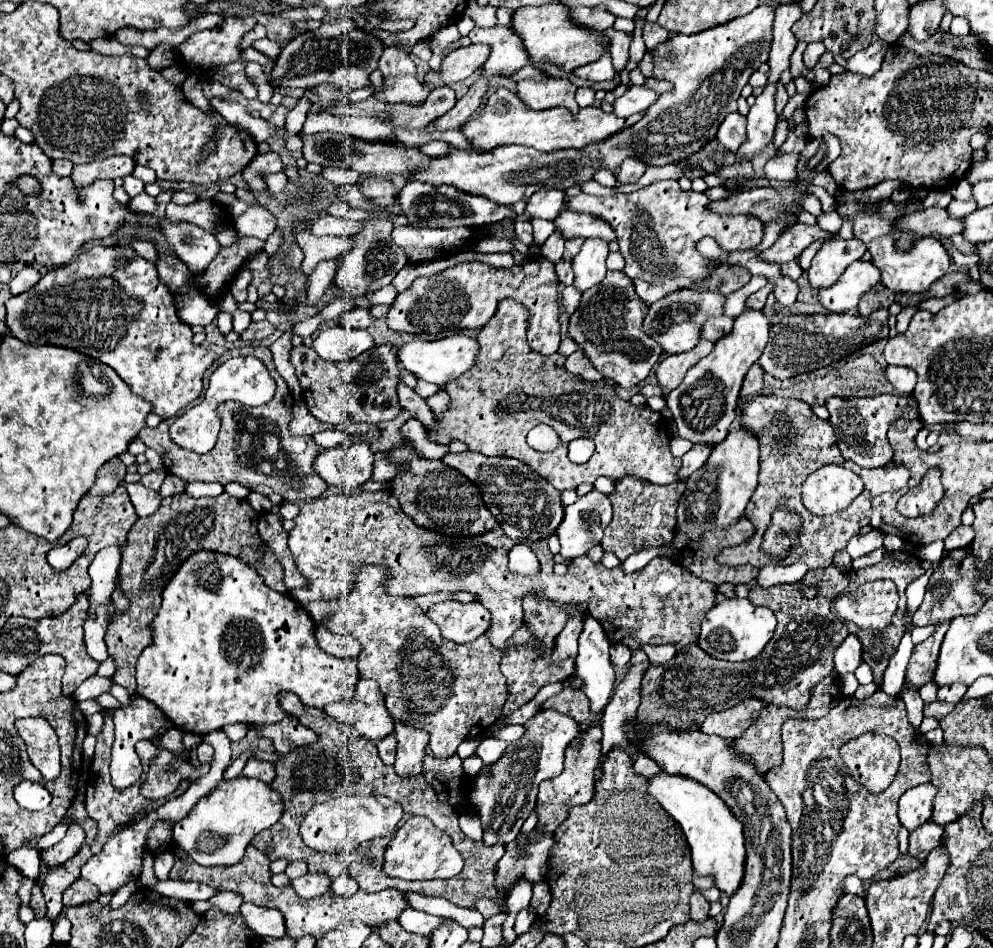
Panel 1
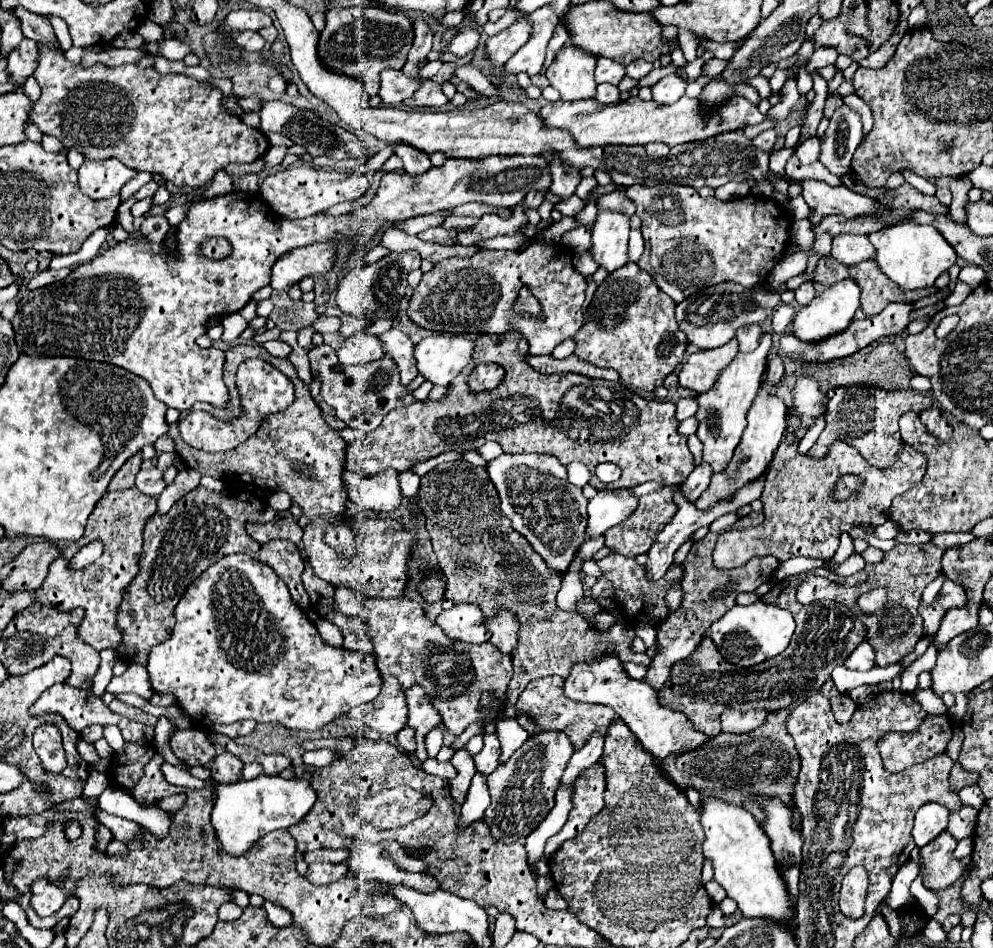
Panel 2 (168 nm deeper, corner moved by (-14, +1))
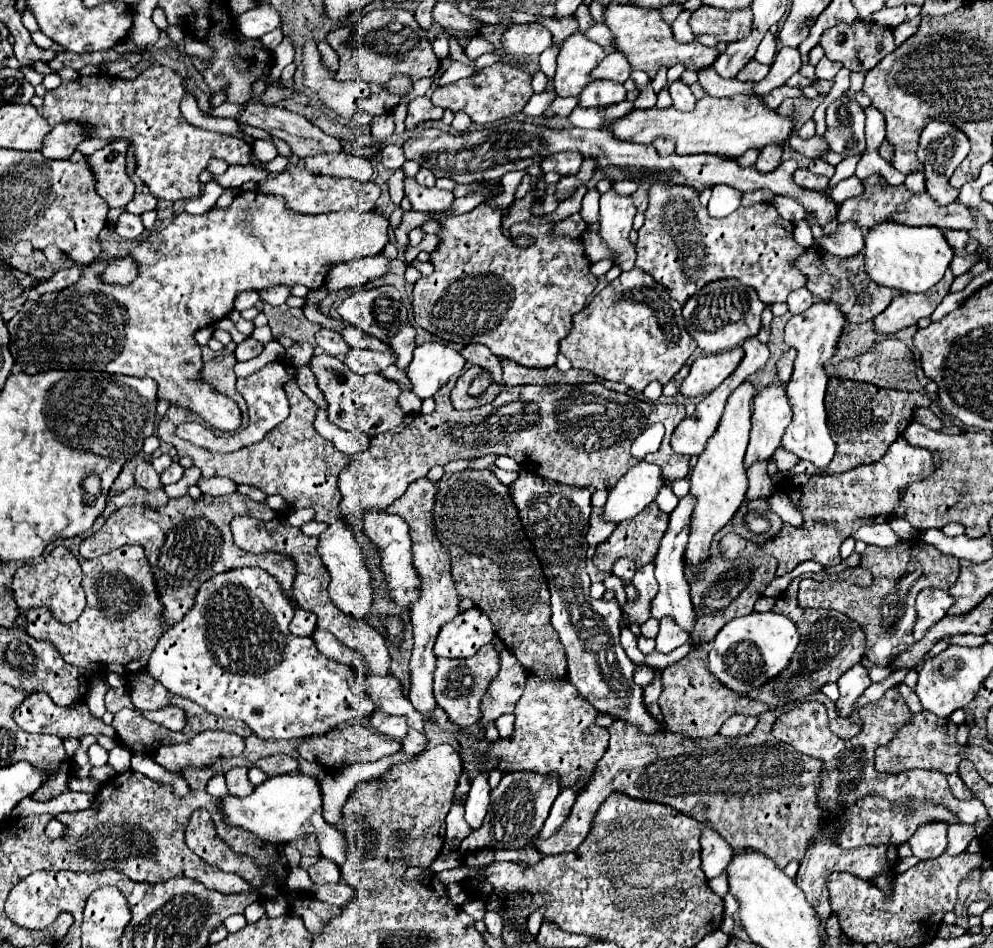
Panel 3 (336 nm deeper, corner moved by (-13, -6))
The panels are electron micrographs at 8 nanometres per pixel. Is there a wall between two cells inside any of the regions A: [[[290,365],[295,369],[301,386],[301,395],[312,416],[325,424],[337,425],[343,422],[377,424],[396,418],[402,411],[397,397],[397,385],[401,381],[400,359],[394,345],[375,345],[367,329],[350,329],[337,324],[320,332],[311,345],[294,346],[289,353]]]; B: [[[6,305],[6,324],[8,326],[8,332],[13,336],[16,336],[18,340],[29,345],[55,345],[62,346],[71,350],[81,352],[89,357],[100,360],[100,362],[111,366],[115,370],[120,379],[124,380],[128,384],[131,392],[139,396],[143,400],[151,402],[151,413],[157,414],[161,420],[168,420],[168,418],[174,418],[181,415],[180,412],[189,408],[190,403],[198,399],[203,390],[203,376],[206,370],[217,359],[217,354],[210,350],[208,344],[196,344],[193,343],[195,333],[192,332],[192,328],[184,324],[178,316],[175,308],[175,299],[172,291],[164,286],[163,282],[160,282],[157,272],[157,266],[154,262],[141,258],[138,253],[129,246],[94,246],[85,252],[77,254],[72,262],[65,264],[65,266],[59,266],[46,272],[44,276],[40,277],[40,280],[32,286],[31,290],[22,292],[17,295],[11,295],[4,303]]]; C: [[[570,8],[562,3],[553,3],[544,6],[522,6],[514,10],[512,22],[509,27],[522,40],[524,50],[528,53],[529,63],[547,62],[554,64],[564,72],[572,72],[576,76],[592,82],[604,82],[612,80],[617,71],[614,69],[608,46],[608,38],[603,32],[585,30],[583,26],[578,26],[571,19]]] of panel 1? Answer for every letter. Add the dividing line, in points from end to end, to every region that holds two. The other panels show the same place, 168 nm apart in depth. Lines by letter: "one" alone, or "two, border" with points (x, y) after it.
A: two, border (374, 345), (352, 359), (337, 361), (321, 359), (313, 349), (308, 347)
B: one
C: two, border (606, 47), (602, 50), (601, 56), (578, 67), (574, 72)

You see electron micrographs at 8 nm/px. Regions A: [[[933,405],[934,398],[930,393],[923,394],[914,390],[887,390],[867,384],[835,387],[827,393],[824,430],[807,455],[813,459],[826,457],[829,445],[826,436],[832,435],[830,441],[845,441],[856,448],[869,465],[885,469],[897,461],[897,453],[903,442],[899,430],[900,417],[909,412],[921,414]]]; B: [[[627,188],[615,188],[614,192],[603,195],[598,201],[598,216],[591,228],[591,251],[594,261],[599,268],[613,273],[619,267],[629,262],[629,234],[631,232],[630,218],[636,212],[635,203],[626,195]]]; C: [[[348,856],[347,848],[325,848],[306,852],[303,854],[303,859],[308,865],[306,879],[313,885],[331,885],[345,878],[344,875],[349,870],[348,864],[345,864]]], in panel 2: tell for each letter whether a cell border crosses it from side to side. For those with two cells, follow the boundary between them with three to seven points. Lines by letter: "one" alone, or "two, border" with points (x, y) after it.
A: one
B: two, border (598, 210), (618, 210), (629, 218)
C: two, border (344, 863), (317, 861), (312, 862), (308, 866)

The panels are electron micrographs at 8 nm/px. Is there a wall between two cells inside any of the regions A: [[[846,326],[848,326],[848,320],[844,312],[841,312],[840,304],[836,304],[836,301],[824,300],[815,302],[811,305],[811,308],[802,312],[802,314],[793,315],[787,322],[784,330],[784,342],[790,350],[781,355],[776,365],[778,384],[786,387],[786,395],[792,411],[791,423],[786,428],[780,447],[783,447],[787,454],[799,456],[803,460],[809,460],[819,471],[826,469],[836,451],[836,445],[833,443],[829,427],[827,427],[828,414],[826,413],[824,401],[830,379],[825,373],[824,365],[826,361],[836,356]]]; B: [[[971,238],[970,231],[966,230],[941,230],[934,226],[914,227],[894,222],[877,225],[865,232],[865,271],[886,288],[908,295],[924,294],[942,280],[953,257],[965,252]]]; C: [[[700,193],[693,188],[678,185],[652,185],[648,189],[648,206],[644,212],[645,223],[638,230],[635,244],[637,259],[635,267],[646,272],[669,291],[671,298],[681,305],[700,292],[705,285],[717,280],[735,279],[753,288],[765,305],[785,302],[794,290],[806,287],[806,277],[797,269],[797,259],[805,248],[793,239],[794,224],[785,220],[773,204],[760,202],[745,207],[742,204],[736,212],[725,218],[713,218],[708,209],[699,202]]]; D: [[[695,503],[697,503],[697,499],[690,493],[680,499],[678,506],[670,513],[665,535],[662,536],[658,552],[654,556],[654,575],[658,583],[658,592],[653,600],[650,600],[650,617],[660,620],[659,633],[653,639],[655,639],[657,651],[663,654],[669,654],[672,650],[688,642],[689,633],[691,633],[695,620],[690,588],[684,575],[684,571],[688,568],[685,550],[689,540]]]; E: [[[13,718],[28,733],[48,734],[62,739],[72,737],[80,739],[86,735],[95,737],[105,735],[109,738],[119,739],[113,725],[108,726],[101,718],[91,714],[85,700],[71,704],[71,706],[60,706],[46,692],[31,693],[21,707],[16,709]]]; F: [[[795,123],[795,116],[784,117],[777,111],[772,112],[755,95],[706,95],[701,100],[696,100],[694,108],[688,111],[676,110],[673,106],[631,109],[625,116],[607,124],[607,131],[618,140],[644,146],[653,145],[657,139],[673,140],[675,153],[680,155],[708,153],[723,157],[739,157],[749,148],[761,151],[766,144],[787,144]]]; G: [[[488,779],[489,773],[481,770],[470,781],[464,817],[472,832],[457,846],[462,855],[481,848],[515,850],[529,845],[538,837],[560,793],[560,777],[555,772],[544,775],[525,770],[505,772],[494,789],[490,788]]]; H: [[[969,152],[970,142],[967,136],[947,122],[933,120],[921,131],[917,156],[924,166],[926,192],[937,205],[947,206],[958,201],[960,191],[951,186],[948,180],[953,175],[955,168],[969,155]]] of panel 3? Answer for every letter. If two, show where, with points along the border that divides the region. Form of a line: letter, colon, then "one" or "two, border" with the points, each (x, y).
A: two, border (790, 349), (795, 352), (795, 357), (792, 362), (790, 377), (785, 385)
B: two, border (942, 230), (944, 239), (956, 253)
C: one
D: two, border (659, 619), (664, 615), (670, 615), (688, 633)
E: one
F: one
G: two, border (491, 789), (489, 805), (480, 826), (472, 830)
H: one

